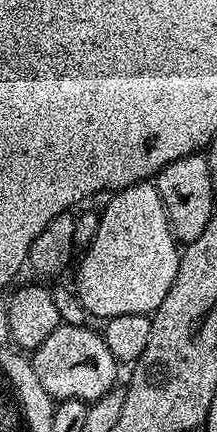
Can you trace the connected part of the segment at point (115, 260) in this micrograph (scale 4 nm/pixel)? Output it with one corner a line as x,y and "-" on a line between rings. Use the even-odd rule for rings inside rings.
144,182
128,188
120,188
110,197
107,209
99,212
97,234
93,234
93,242
82,253
83,261
74,269
75,292
79,295
79,304
87,312
95,316
110,318
121,314
154,314
157,306
165,302
165,294
169,294
169,286
173,286
173,278
177,278
177,266
181,255
180,245
169,226
169,218
165,214
165,206
161,202
161,194
154,183

